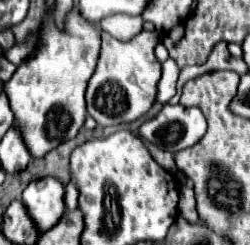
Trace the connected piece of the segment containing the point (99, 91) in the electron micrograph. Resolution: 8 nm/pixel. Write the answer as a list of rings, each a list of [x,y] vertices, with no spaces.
[[[102,31],[102,47],[94,75],[86,89],[86,111],[100,125],[120,125],[142,117],[154,103],[156,83],[160,79],[160,63],[154,57],[154,47],[160,41],[160,33],[142,31],[130,41],[120,41]]]

